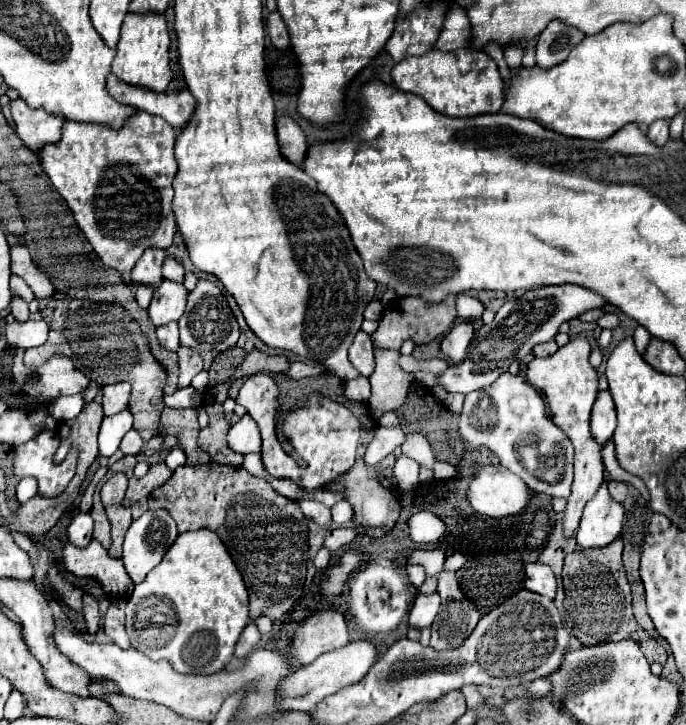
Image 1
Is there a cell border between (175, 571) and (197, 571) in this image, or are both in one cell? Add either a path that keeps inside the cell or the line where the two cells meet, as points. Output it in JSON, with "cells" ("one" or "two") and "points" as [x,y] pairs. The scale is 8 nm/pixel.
{"cells":"one","points":[[184,565]]}

